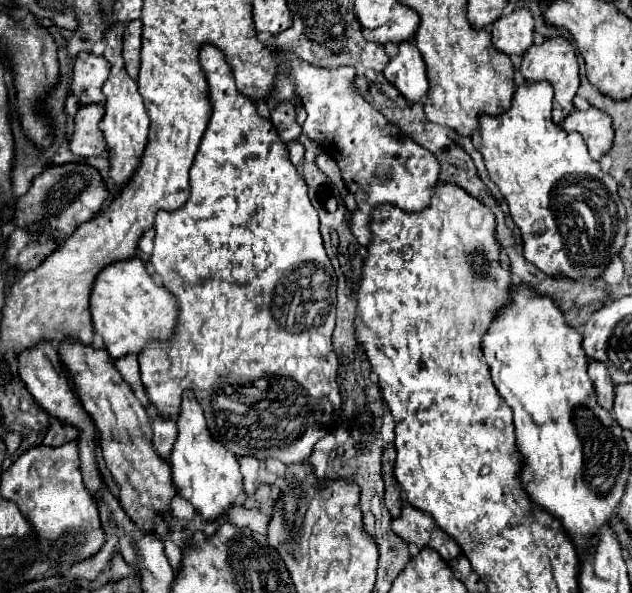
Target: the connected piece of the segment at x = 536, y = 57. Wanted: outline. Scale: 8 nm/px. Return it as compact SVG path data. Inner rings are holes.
M560 35L558 37L548 37L542 45L532 45L530 49L526 49L526 53L522 55L520 73L530 83L534 83L534 81L552 83L552 87L554 87L554 109L552 109L554 123L560 123L574 109L572 99L578 91L580 77L578 77L578 63L576 63L574 45L566 37L560 37Z

